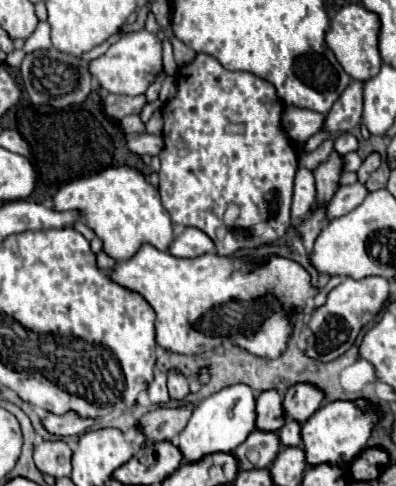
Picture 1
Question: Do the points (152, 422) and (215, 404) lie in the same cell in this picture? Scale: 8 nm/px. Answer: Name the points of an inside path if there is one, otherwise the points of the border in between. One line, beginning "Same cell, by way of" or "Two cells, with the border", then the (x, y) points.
Two cells, with the border (176, 443), (177, 438), (192, 416), (195, 404)

